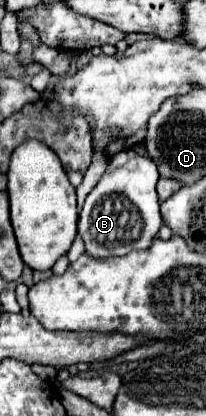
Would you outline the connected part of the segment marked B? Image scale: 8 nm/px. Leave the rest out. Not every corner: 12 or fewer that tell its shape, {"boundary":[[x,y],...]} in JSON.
{"boundary":[[123,150],[79,212],[85,254],[151,246],[163,226],[153,160]]}

